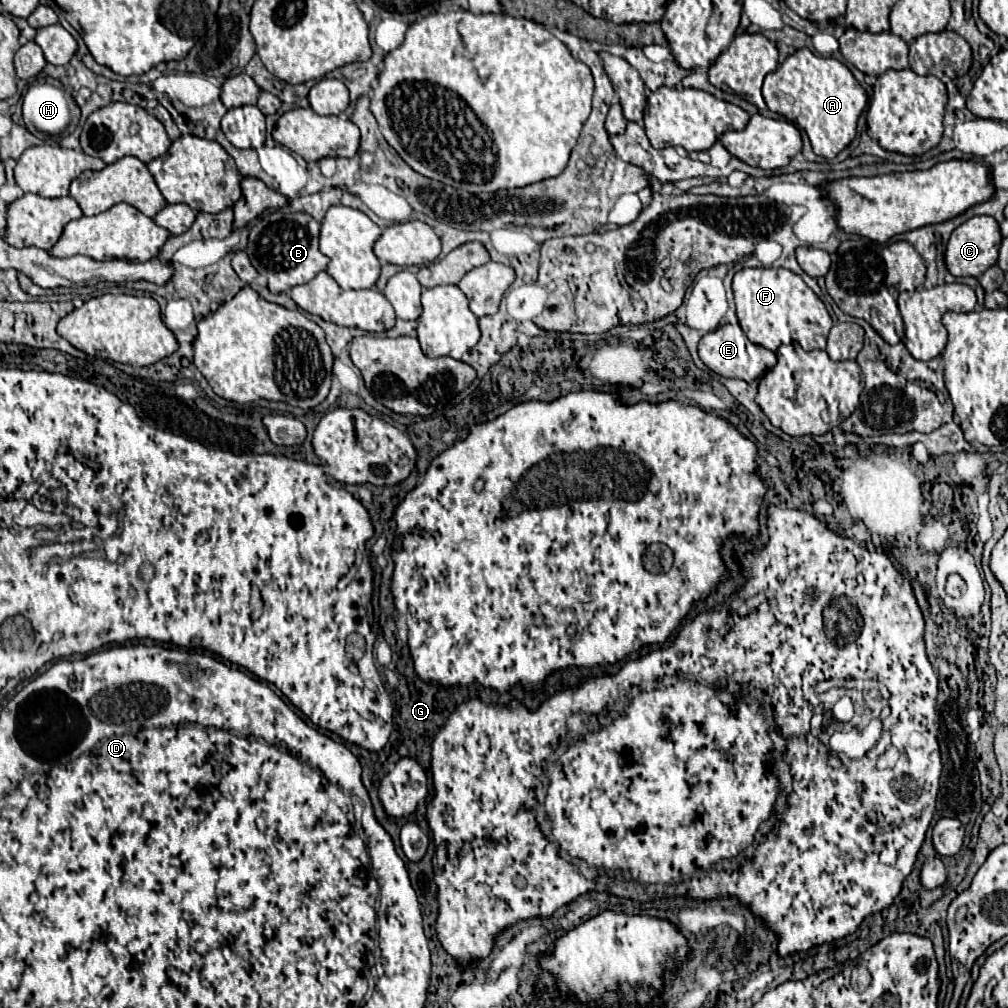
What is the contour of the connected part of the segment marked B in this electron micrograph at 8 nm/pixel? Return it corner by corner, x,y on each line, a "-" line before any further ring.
267,210
261,214
251,226
247,254
253,268
269,280
269,290
273,294
313,280
329,264
329,258
319,250
319,222
305,212

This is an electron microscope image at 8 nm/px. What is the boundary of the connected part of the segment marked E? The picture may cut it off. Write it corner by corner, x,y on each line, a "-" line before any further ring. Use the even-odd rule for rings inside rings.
725,324
699,340
699,356
709,370
713,370
719,376
738,378
747,383
751,383
752,379
757,379
777,363
776,351
751,343
739,324

